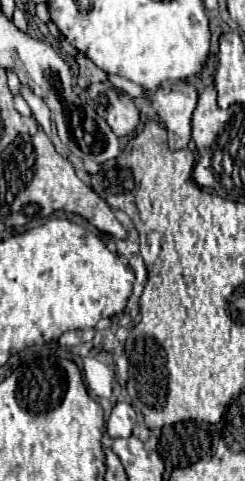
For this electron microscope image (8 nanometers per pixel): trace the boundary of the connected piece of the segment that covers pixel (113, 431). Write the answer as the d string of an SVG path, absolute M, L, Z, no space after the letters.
M117 402L111 412L111 418L107 422L107 434L111 438L127 438L127 436L131 436L133 424L135 424L133 406L127 402Z

